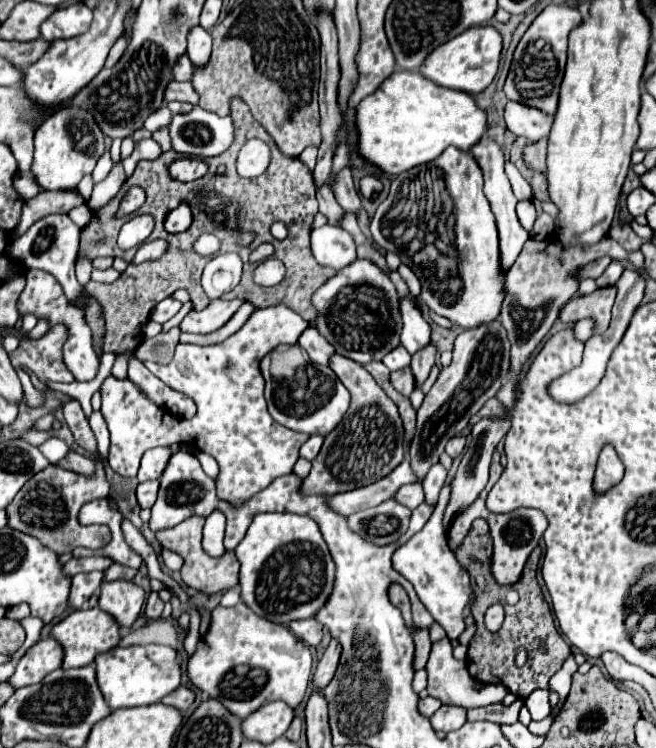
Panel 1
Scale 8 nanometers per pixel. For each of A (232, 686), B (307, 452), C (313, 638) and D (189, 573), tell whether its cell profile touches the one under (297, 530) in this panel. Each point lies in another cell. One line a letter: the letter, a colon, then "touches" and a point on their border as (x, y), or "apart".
A: touches (258, 615)
B: apart
C: touches (299, 620)
D: touches (239, 566)

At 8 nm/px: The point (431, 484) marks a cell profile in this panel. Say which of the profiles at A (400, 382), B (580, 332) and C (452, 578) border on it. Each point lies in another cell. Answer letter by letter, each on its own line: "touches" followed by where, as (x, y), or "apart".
A: apart
B: apart
C: touches (438, 495)

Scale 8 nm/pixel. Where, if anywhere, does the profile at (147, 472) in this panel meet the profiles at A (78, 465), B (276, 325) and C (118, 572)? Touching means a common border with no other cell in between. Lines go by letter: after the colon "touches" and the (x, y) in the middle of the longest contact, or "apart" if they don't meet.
A: apart
B: touches (144, 453)
C: apart

